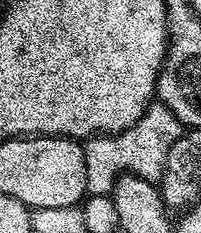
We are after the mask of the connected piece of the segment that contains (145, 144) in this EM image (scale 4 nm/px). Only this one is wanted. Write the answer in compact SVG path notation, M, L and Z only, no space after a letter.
M150 103L145 113L129 129L112 135L98 135L84 142L85 162L87 163L87 187L93 195L109 195L119 178L134 173L148 181L157 183L165 175L167 151L175 147L181 138L183 126L173 112L160 103Z

